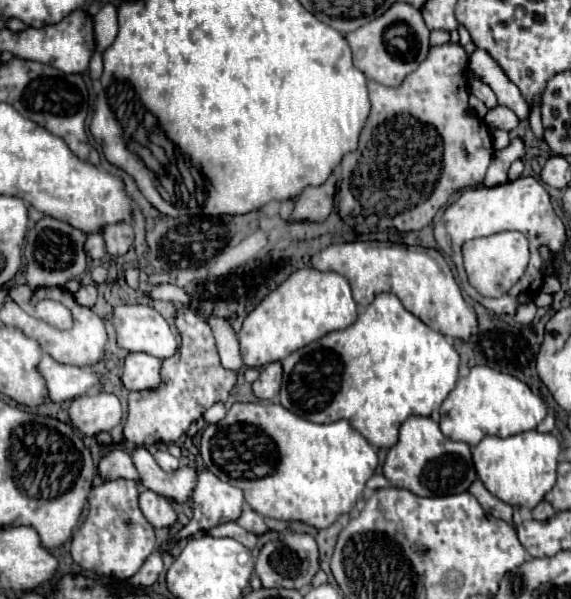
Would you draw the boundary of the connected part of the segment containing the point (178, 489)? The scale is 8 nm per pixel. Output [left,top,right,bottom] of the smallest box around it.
[132,447,196,503]

